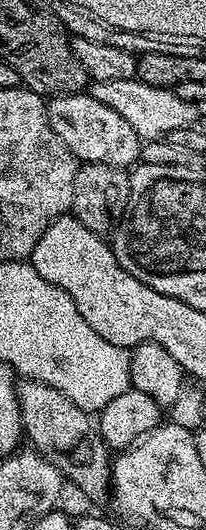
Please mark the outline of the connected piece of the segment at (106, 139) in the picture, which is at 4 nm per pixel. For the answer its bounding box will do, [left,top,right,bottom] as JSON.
[45,92,142,169]

